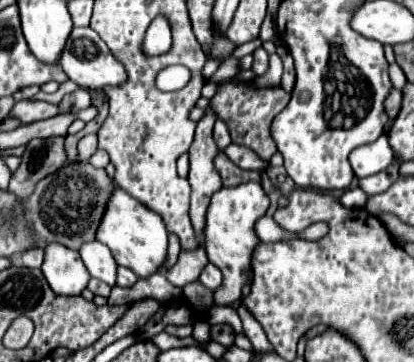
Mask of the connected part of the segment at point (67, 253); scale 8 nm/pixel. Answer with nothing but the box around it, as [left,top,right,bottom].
[41,243,91,295]

